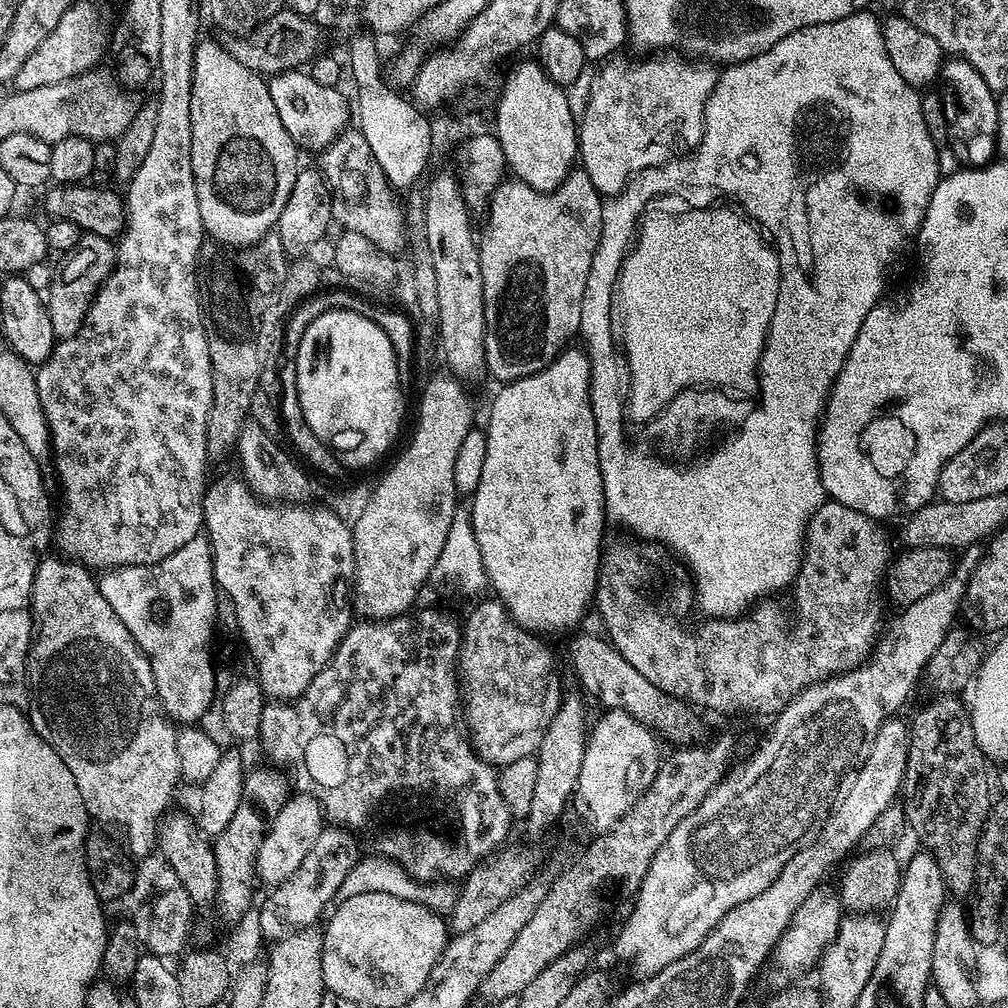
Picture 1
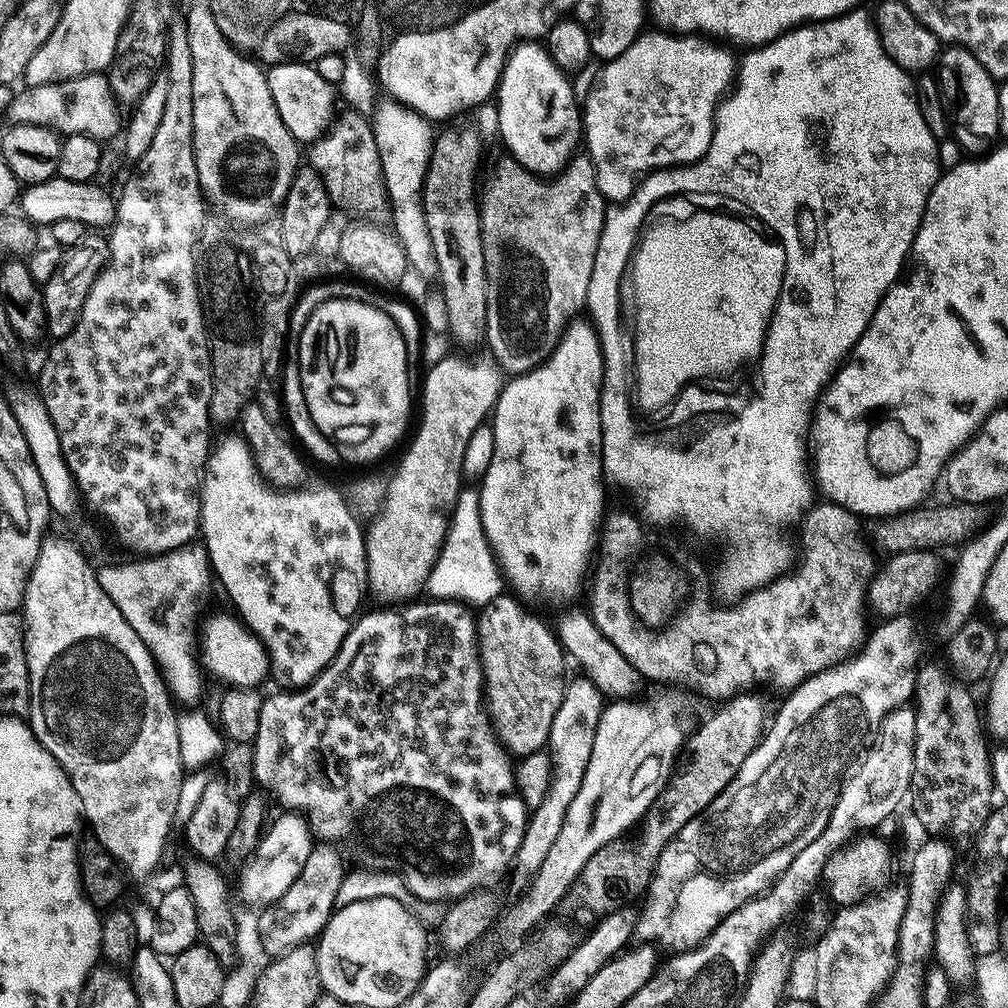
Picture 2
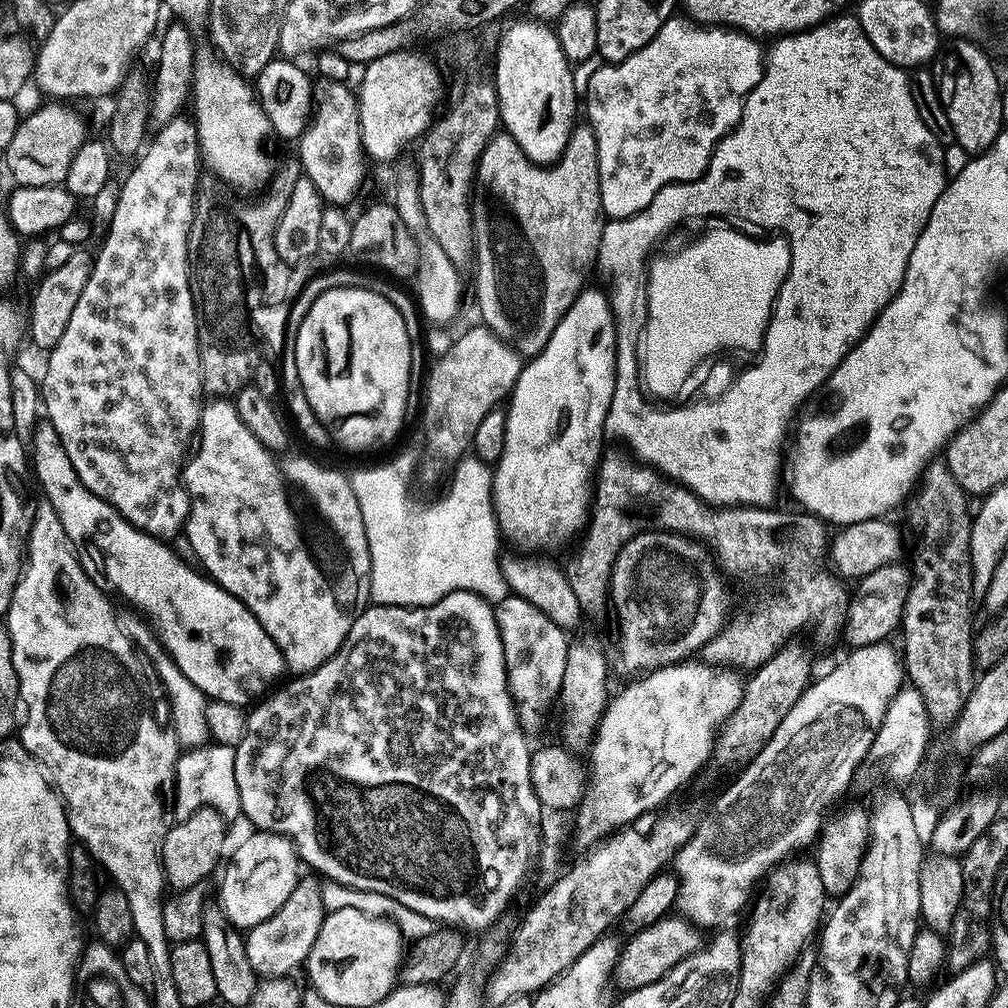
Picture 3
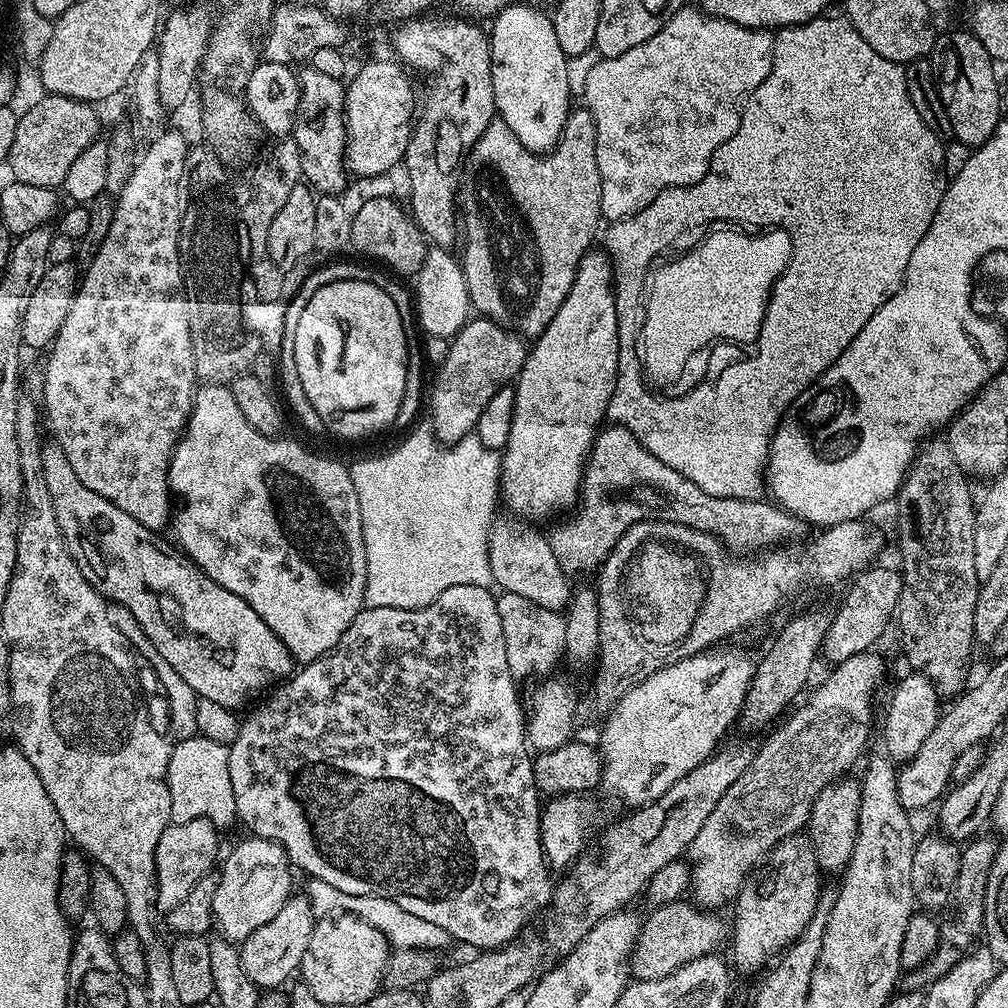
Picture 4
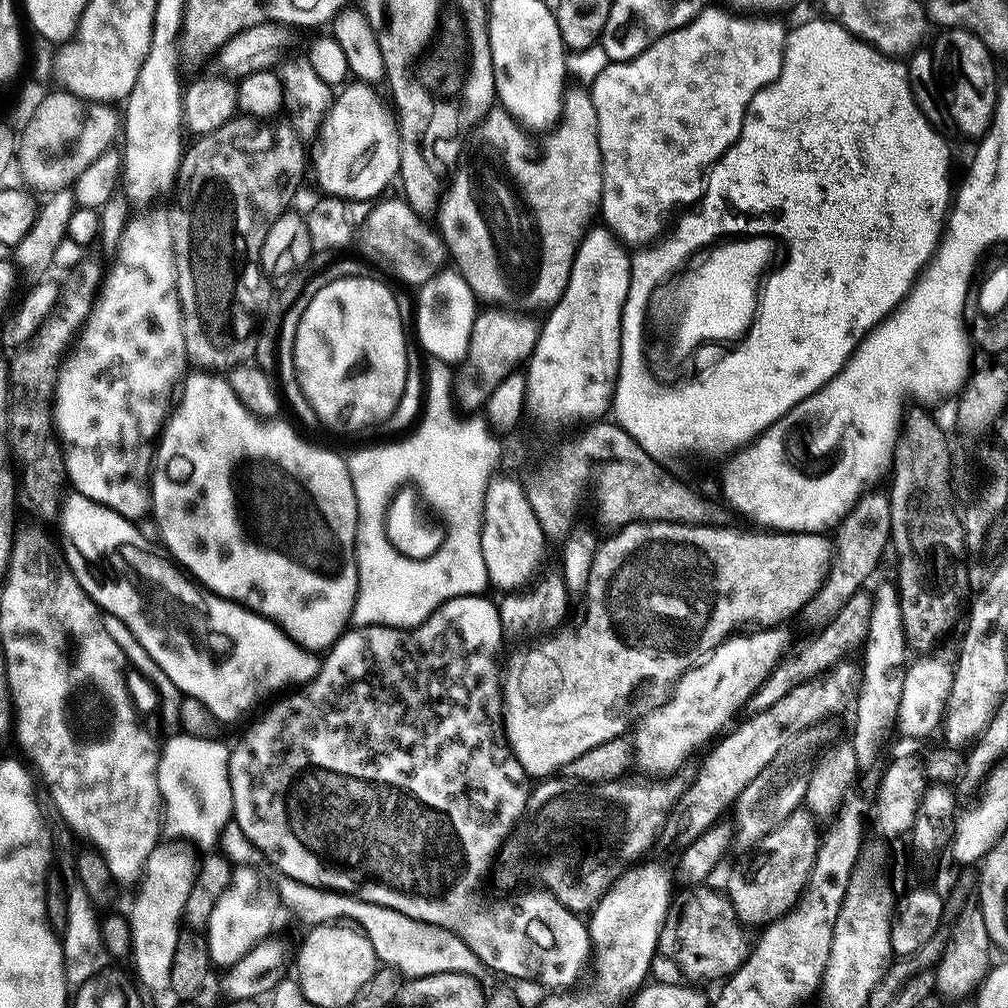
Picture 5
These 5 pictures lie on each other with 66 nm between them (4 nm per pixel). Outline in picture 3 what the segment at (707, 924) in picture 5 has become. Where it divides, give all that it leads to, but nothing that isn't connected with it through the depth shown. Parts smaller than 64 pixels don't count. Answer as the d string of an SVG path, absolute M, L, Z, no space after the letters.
M668 914L636 935L629 935L623 941L620 957L616 960L614 984L624 992L632 992L636 988L650 986L650 982L658 982L658 978L665 976L679 960L685 960L690 953L702 947L699 934L697 925L679 915Z

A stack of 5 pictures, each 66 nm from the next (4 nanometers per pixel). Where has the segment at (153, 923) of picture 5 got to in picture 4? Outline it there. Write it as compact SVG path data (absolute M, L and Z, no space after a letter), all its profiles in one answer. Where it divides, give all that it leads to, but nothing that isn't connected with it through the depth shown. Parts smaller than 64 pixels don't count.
M199 819L182 824L169 823L167 830L158 838L156 851L156 907L167 914L198 886L203 876L213 871L212 863L216 860L216 833L218 828L206 819Z

